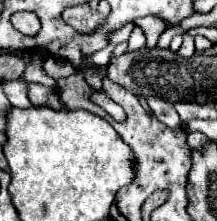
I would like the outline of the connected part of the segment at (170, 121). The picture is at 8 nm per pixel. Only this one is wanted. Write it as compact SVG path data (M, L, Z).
M147 98L147 102L149 102L149 106L151 106L151 110L159 122L163 122L171 130L181 128L181 118L169 102L163 102L159 98Z

